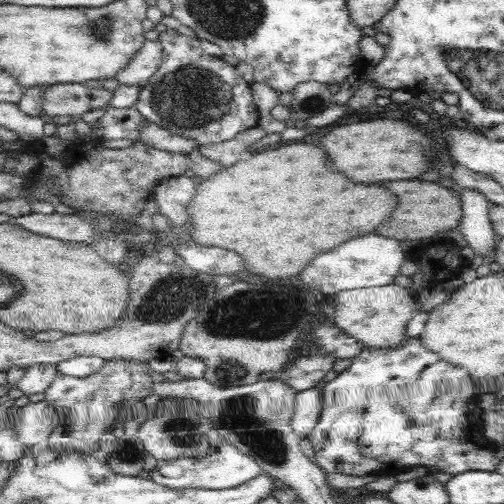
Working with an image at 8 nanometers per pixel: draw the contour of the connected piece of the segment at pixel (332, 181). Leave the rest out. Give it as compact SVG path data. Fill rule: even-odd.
M305 142L281 143L245 156L230 168L216 172L210 178L199 180L196 196L186 206L190 217L189 240L204 246L216 246L236 252L246 270L264 278L297 278L299 272L320 253L328 252L356 236L372 233L390 218L398 201L380 186L354 184L342 174L328 168L328 160L319 145Z

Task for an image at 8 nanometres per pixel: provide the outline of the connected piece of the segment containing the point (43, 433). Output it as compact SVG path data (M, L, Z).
M43 401L28 403L18 410L14 432L26 447L48 439L53 432L53 410Z

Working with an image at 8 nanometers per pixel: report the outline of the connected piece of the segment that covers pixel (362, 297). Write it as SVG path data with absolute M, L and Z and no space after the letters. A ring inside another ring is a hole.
M395 284L342 290L334 296L332 302L334 324L344 333L348 333L348 336L362 341L364 348L395 349L407 339L405 324L408 324L411 316L416 312L414 308L416 301L408 288Z

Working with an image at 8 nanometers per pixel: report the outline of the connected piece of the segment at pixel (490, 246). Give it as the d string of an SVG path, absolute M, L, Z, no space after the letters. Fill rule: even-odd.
M461 190L462 220L458 231L464 235L465 240L474 253L480 256L492 254L498 237L492 223L490 223L490 201L482 194L469 190Z

